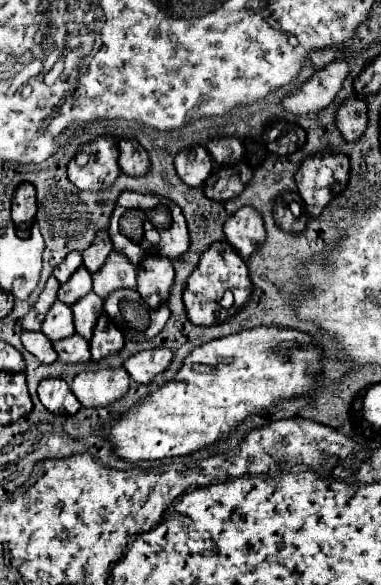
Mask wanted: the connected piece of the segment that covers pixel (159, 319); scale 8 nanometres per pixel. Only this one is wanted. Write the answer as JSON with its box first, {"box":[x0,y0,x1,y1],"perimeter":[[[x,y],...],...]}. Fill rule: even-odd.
{"box":[141,306,169,340],"perimeter":[[[167,306],[159,308],[159,312],[151,312],[151,310],[149,310],[149,314],[151,314],[151,324],[149,324],[149,328],[141,334],[141,340],[155,338],[155,336],[165,328],[165,324],[167,324],[167,320],[169,320],[169,308],[167,308]]]}

